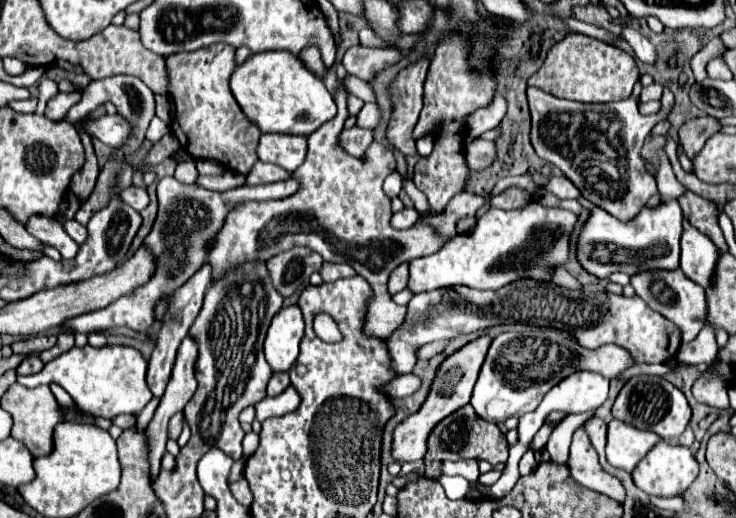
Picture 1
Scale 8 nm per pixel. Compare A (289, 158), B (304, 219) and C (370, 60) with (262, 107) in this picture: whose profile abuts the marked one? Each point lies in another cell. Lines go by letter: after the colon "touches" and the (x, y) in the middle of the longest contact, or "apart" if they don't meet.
A: touches (284, 133)
B: touches (327, 120)
C: apart

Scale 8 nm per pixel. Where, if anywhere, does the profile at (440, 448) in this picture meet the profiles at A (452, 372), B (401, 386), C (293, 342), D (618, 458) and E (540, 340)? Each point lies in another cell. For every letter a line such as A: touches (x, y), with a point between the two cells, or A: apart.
A: touches (437, 424)
B: apart
C: apart
D: apart
E: touches (480, 416)

